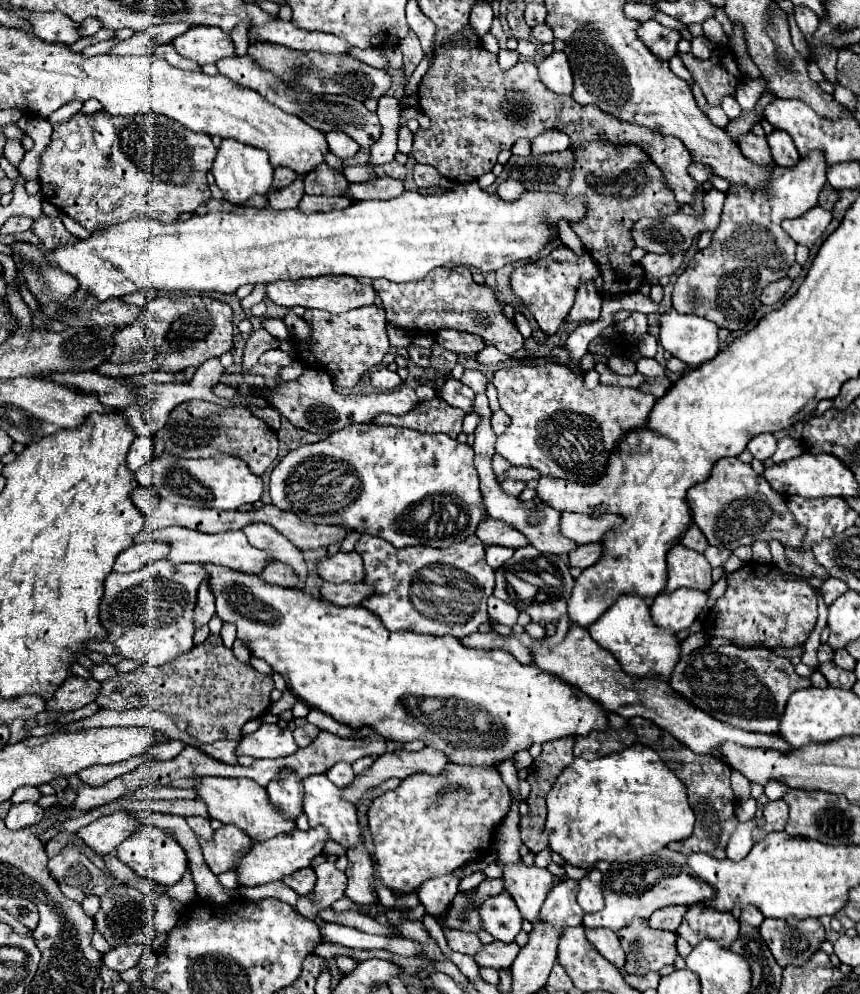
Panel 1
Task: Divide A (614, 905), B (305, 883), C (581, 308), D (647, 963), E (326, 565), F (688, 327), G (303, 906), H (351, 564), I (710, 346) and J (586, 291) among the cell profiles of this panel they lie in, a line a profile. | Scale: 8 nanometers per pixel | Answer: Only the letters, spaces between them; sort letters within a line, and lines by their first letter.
A
B
C J
D
E H
F I
G

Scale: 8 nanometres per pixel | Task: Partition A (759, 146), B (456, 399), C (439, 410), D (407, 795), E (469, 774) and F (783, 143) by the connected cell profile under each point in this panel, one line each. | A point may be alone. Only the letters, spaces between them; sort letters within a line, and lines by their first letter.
A
B
C
D E
F

